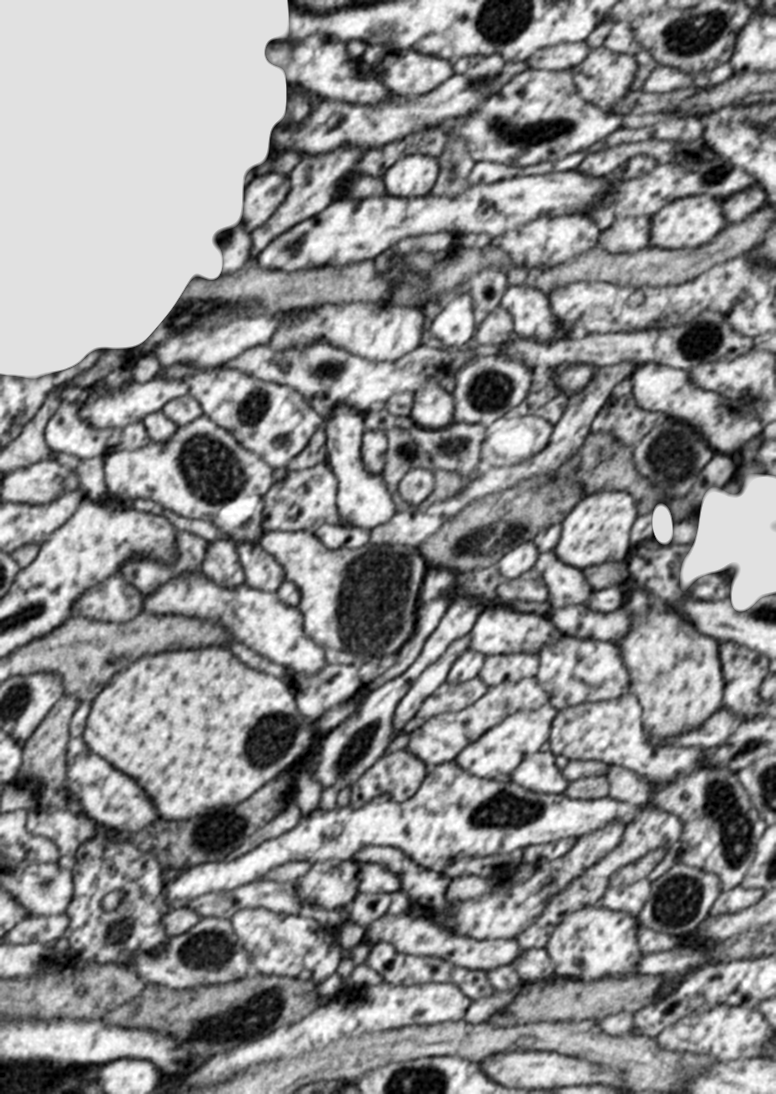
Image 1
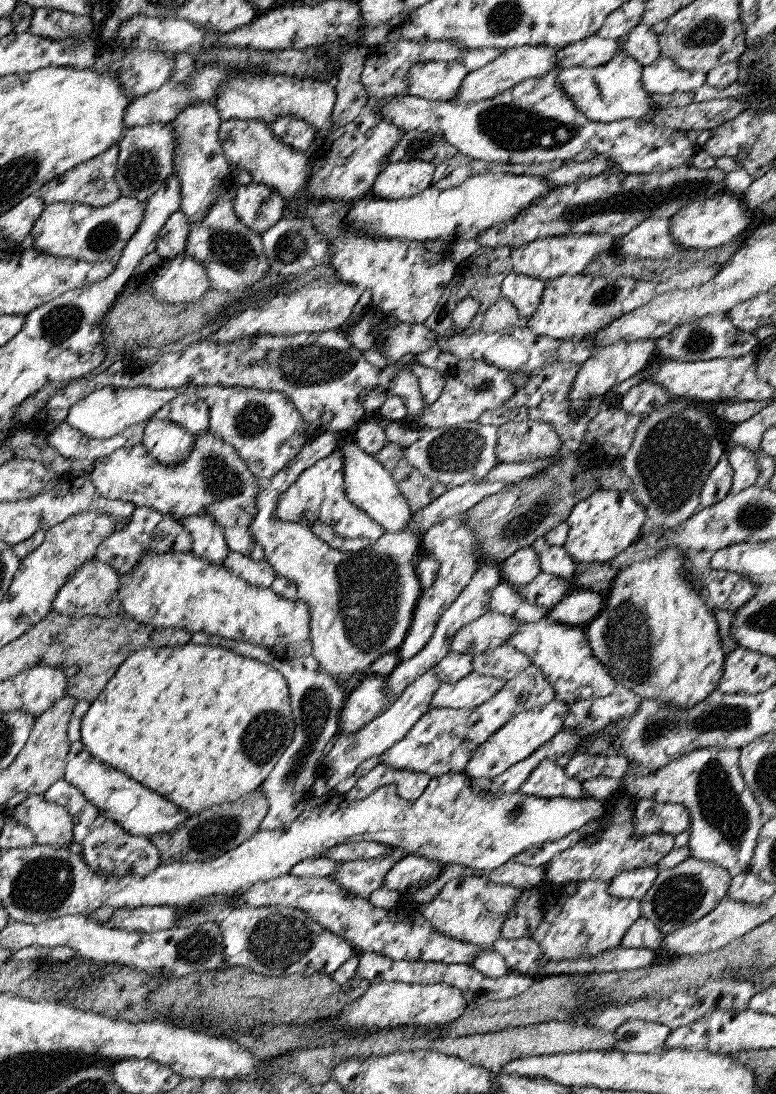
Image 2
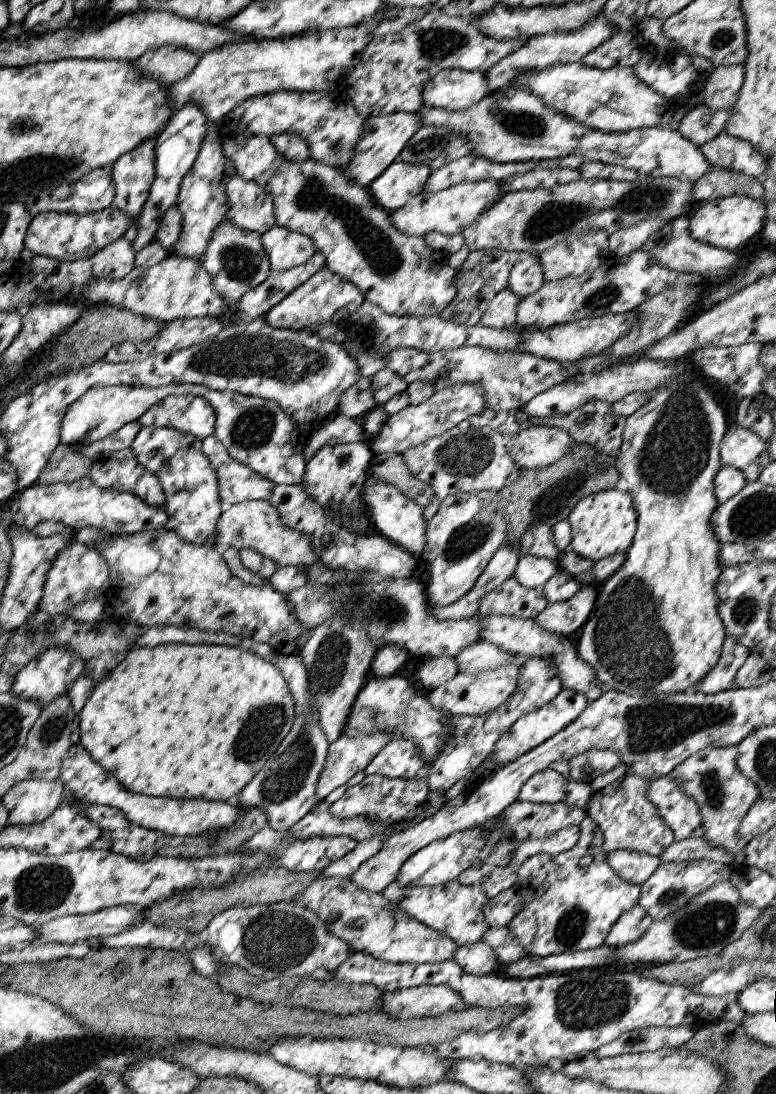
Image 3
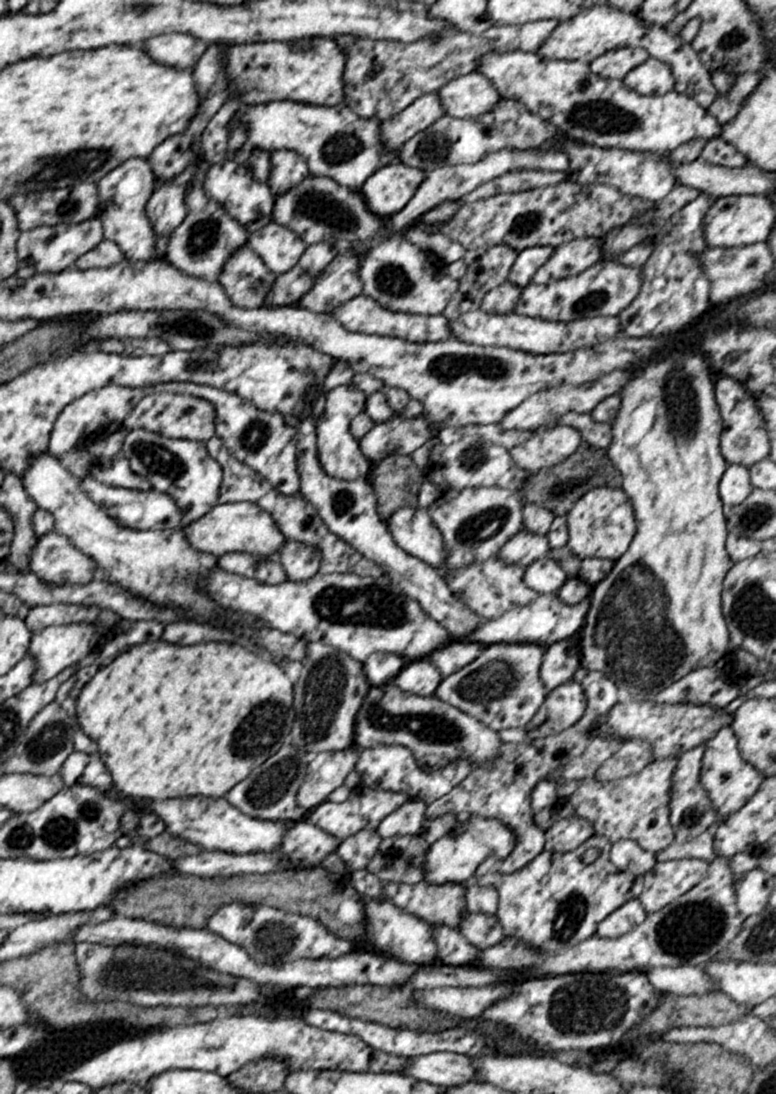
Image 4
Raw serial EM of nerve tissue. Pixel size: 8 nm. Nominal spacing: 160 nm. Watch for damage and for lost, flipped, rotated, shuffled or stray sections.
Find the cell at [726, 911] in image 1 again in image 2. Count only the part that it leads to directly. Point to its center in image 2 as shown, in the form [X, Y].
[746, 887]

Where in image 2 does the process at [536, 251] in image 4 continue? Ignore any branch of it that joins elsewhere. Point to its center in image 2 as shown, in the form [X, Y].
[525, 292]

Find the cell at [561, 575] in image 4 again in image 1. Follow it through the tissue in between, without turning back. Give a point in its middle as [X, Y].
[517, 561]

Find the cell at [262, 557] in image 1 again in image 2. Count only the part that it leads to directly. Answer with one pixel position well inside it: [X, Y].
[259, 574]

